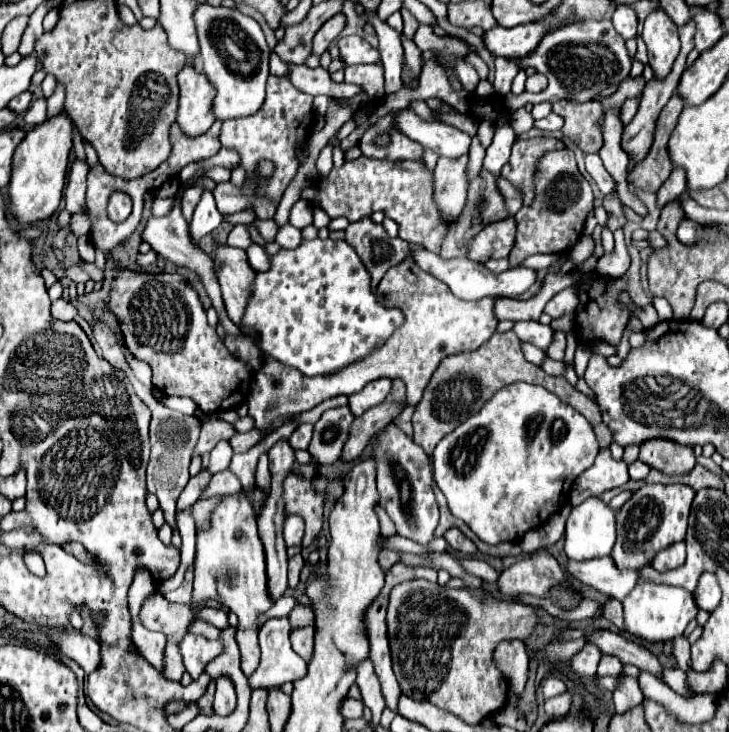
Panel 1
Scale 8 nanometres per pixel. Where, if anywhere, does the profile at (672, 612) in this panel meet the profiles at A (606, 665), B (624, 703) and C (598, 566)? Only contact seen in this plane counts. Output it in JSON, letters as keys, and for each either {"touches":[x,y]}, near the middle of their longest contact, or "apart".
{"A":"apart","B":"apart","C":{"touches":[632,589]}}

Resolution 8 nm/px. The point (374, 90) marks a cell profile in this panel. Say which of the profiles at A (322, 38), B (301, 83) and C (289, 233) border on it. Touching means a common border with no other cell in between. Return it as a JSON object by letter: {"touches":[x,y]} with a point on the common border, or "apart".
{"A":"apart","B":{"touches":[354,84]},"C":"apart"}

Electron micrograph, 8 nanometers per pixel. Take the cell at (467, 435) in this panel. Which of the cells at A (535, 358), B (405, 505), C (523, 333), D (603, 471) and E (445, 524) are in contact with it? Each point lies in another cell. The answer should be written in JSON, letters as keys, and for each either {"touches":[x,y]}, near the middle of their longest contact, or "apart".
{"A":"apart","B":{"touches":[431,468]},"C":"apart","D":{"touches":[581,474]},"E":{"touches":[445,499]}}

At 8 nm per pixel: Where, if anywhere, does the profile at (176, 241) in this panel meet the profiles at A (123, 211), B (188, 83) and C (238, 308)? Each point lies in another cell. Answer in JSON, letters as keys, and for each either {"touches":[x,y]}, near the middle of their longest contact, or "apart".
{"A":"apart","B":"apart","C":{"touches":[224,304]}}

